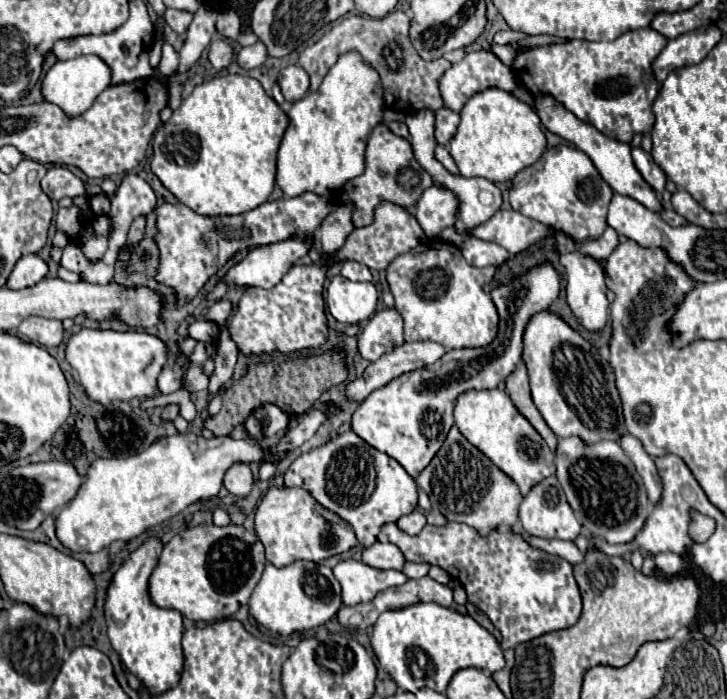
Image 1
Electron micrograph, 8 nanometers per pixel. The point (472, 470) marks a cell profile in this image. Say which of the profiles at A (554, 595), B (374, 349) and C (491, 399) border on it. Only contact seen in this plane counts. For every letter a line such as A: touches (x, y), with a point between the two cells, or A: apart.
A: touches (477, 530)
B: apart
C: touches (490, 459)

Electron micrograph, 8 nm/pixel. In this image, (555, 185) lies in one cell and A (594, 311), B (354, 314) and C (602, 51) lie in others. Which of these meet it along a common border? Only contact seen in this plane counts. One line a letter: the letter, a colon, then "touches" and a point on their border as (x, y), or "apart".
A: touches (566, 234)
B: apart
C: apart

